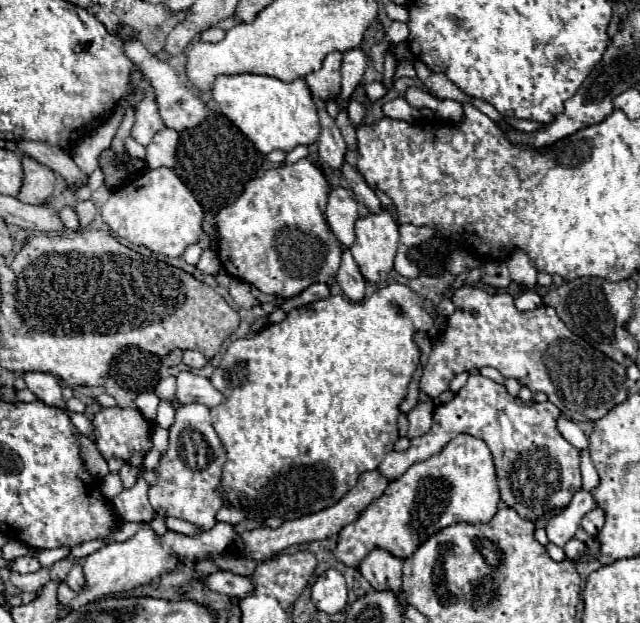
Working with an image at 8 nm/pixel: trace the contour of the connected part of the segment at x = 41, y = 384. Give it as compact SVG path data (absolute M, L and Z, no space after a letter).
M26 372L24 374L24 382L26 382L28 390L32 390L44 404L56 406L56 408L64 408L66 406L64 400L62 400L56 376L44 374L44 372Z

